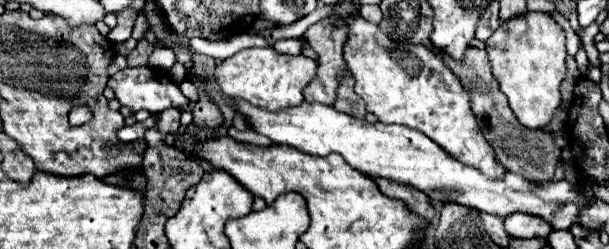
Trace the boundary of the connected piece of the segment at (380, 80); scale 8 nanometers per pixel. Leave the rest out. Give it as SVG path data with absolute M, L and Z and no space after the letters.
M362 17L348 19L350 35L344 45L344 59L352 71L356 85L354 93L364 99L366 111L376 115L382 123L400 123L414 127L448 151L464 165L476 167L488 179L502 179L506 169L496 161L492 145L484 139L480 125L470 109L470 99L442 57L422 45L408 45L400 49L392 43L380 27Z

